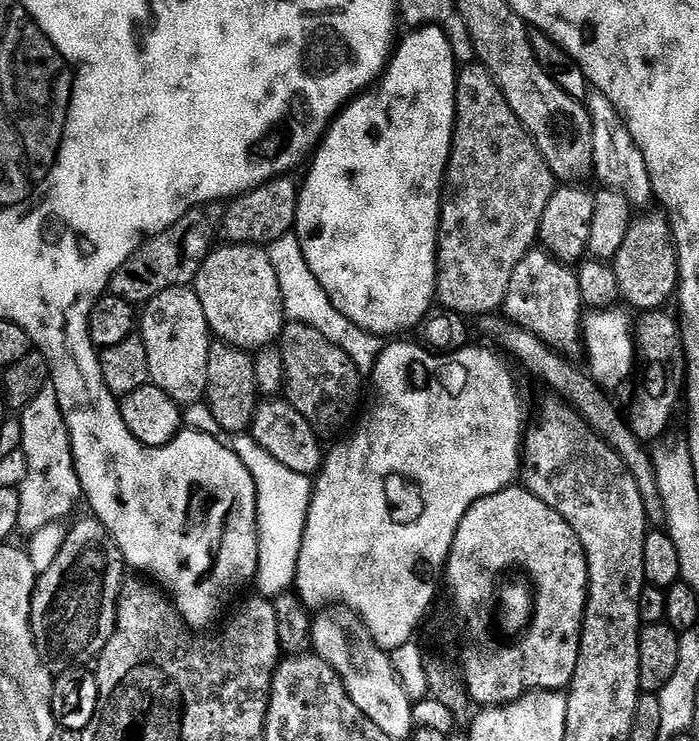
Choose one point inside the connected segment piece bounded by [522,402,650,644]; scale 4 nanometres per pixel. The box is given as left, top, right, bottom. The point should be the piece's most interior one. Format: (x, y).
(566, 463)

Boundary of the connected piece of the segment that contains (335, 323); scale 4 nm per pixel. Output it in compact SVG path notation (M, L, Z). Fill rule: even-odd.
M294 232L283 235L268 250L275 274L278 276L280 293L283 296L284 313L289 321L308 324L322 332L327 340L345 350L360 375L369 377L376 368L377 359L384 347L381 337L366 332L350 322L334 306L332 299L322 289L321 283L314 277L309 264L302 254L300 240Z

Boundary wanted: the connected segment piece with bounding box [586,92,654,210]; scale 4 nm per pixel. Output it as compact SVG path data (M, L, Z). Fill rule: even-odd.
M594 92L586 101L589 119L593 124L593 173L603 187L621 191L631 207L638 209L653 201L652 180L644 155L638 150L623 116L605 95Z

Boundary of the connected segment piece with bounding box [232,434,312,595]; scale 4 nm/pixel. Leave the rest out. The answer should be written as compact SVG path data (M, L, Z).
M248 434L235 437L232 444L244 465L250 470L256 486L256 525L259 530L259 570L256 588L259 595L267 595L266 576L295 575L298 554L301 552L305 522L311 504L312 482L307 476L286 468L276 461L266 449L262 449Z

